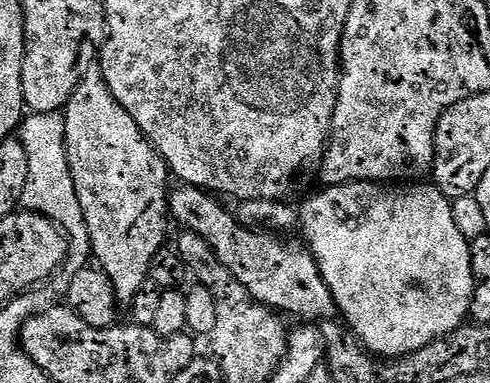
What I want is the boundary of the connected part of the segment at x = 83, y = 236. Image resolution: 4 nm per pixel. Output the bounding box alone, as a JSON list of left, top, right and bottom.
[17,112,92,270]

